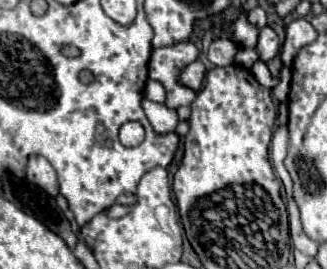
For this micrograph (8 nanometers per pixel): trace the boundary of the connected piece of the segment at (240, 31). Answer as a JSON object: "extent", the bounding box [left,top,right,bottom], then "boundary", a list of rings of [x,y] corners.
{"extent":[231,16,259,48],"boundary":[[[239,16],[239,20],[231,28],[233,28],[233,38],[237,40],[237,46],[241,46],[241,48],[255,48],[259,30],[255,26],[251,26],[245,16]]]}

